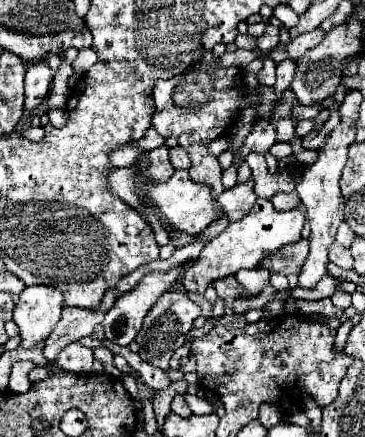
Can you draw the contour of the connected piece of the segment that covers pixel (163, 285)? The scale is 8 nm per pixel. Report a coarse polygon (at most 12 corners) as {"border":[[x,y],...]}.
{"border":[[182,266],[148,274],[118,296],[102,322],[106,338],[128,346],[158,294]]}

